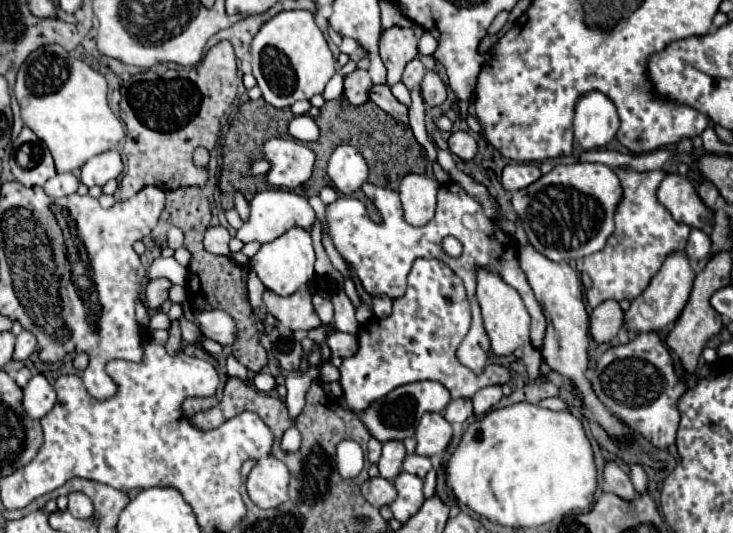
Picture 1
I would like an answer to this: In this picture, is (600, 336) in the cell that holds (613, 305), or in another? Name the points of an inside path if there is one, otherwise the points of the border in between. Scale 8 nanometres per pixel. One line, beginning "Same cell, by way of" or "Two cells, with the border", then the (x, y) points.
Same cell, by way of (609, 321)

